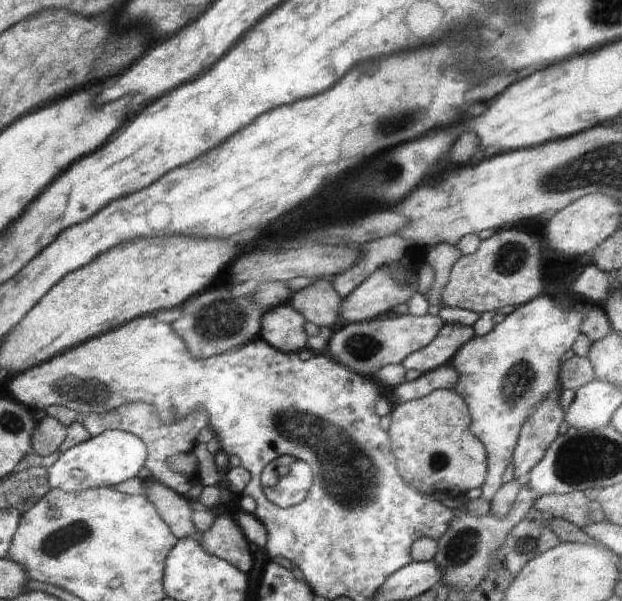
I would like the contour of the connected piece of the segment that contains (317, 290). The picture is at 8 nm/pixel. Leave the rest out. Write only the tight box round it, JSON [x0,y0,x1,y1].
[289,278,342,327]

